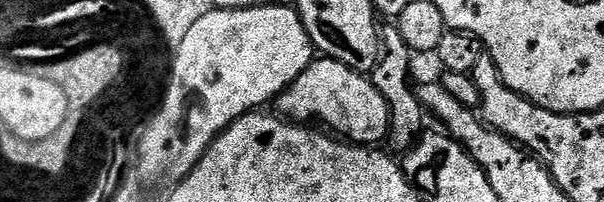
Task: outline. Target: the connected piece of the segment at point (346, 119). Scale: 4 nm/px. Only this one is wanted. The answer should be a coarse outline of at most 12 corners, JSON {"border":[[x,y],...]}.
{"border":[[325,55],[276,98],[355,145],[390,135],[373,80]]}

